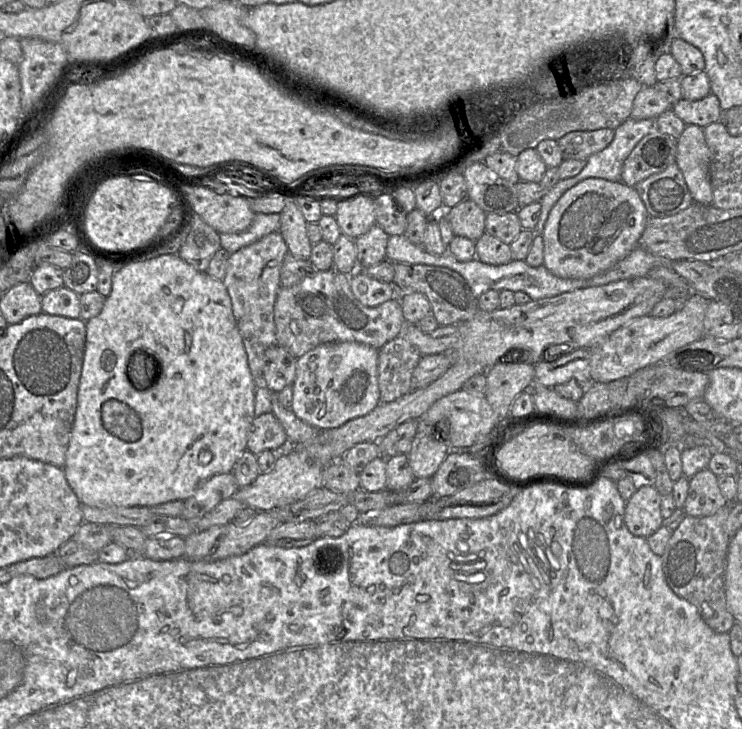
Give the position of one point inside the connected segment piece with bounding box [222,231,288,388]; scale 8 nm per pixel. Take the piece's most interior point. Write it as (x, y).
(252, 279)

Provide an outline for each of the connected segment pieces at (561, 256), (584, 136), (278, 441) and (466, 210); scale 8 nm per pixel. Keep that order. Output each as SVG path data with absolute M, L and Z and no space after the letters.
M587 178L569 189L554 205L542 238L544 266L555 276L588 279L627 257L639 246L649 215L634 187L622 181Z
M615 130L573 131L557 140L563 160L587 160L592 154L605 149L614 139Z
M272 412L255 417L247 440L247 450L259 455L265 450L277 450L288 436Z
M470 199L462 201L451 209L445 209L454 236L477 241L485 231L487 213Z

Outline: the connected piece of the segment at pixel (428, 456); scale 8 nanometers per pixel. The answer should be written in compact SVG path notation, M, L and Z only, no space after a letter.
M419 421L412 447L407 454L415 479L431 478L449 453L450 446L441 436L439 438L438 428Z

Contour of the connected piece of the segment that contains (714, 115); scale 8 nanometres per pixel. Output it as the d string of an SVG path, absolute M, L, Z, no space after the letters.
M711 92L703 99L696 101L682 98L672 105L671 110L686 125L697 125L701 128L721 121L722 117L719 99Z

